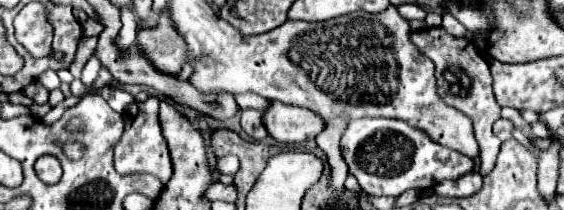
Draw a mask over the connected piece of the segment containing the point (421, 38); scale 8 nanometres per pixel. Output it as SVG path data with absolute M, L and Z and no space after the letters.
M422 29L418 33L412 33L412 43L434 61L436 65L436 79L438 79L438 93L442 99L460 109L464 115L468 115L474 123L474 135L480 145L480 153L484 157L478 157L478 171L482 177L492 173L496 165L496 157L500 153L500 143L496 135L492 133L494 121L500 119L500 105L496 105L494 93L492 93L492 75L488 69L486 59L478 53L478 47L468 39L456 39L446 29Z

